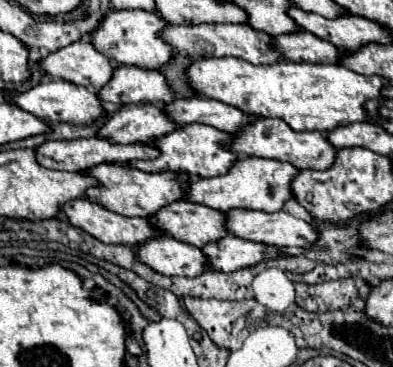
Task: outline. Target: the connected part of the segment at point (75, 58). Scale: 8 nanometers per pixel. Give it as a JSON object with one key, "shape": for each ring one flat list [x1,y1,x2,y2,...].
{"shape":[[88,39,76,41,42,59,42,69,50,77,60,77,88,89,102,89,112,79,112,61,94,49]]}

